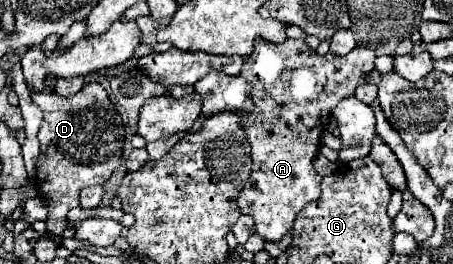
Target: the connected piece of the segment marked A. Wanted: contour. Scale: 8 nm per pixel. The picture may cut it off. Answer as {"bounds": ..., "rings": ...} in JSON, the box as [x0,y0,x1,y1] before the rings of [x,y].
{"bounds":[195,39,375,241],"rings":[[[285,39],[283,43],[273,41],[257,41],[253,53],[247,57],[241,73],[237,76],[225,75],[223,72],[212,71],[201,81],[195,83],[195,93],[203,99],[201,113],[205,117],[217,111],[237,113],[241,117],[243,129],[251,143],[251,159],[253,171],[237,197],[237,205],[241,213],[251,215],[255,221],[255,231],[265,241],[281,241],[281,237],[293,227],[297,213],[309,201],[319,199],[321,175],[313,169],[313,161],[321,149],[321,135],[327,131],[329,119],[337,103],[355,93],[359,85],[367,83],[367,75],[375,69],[375,51],[363,45],[357,45],[345,57],[335,57],[335,53],[319,55],[311,51],[305,41]]]}

